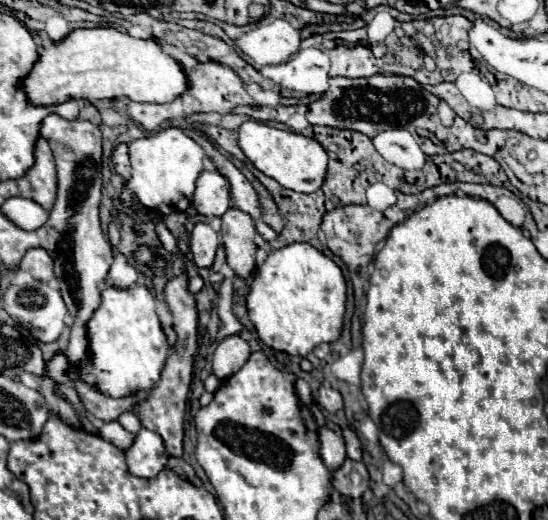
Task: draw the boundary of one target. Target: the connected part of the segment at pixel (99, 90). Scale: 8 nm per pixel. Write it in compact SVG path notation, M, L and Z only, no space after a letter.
M81 28L65 40L41 50L39 62L23 80L29 102L35 106L61 104L69 98L99 100L125 96L135 102L169 102L185 92L185 72L181 64L163 54L155 40L137 40L115 28Z

